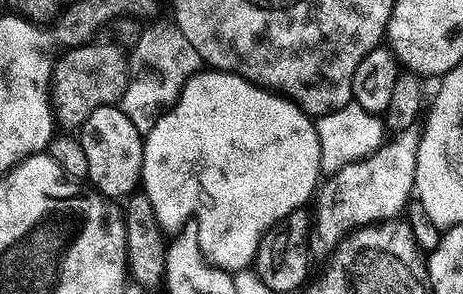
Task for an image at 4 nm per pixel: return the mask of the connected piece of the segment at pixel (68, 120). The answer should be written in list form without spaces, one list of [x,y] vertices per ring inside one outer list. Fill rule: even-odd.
[[[90,43],[88,45],[80,45],[74,49],[65,49],[62,57],[56,58],[53,66],[53,79],[51,82],[51,104],[55,114],[55,121],[58,126],[61,125],[62,130],[77,131],[89,115],[96,108],[104,105],[117,105],[124,94],[124,89],[128,85],[129,79],[129,59],[126,50],[117,43],[112,45],[97,45],[98,43]],[[89,61],[94,61],[97,65],[109,65],[109,69],[89,69]]]

